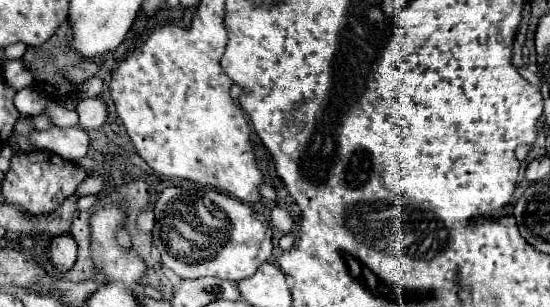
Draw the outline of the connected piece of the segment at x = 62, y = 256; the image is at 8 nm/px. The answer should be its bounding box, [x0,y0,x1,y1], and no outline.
[49,235,77,273]

